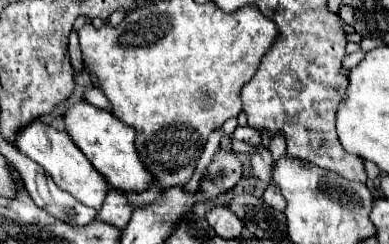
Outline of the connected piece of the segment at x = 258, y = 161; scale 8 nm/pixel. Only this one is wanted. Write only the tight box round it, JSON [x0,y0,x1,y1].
[249,145,273,183]

